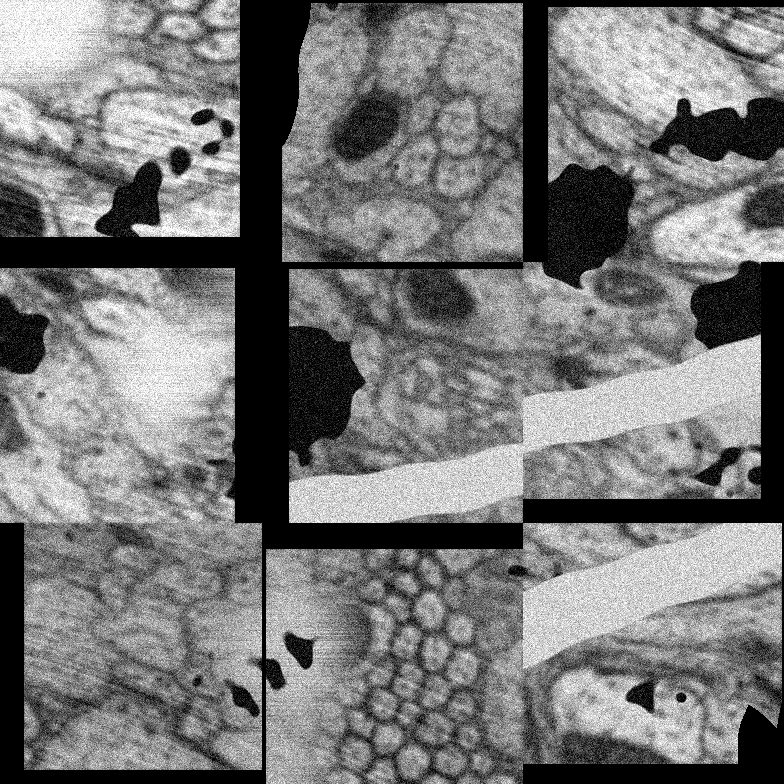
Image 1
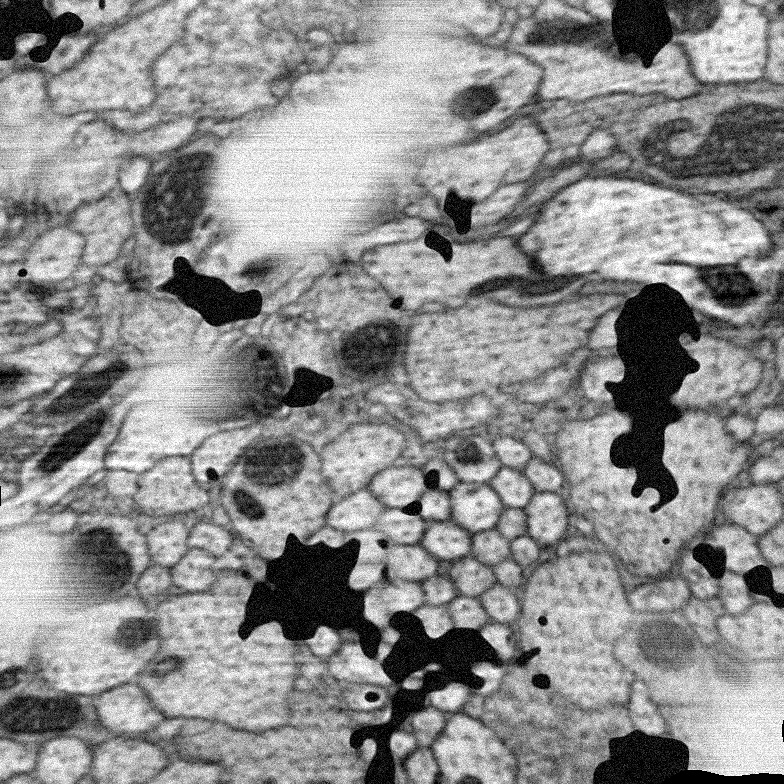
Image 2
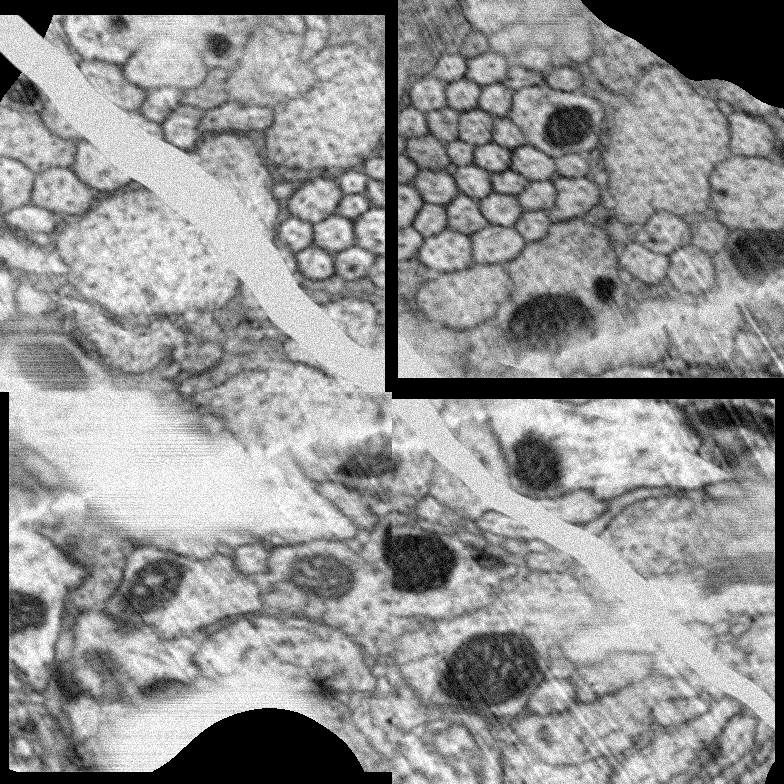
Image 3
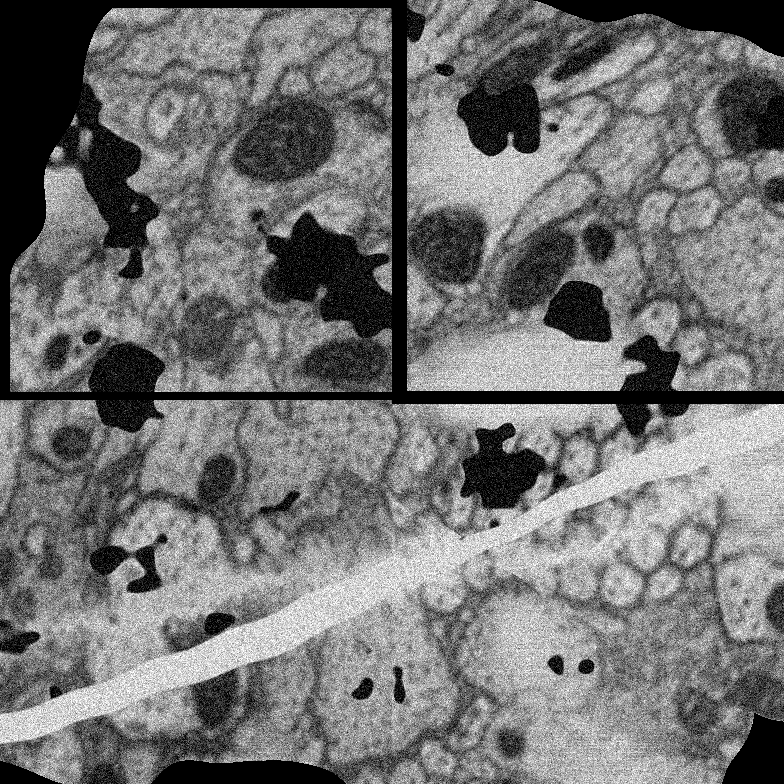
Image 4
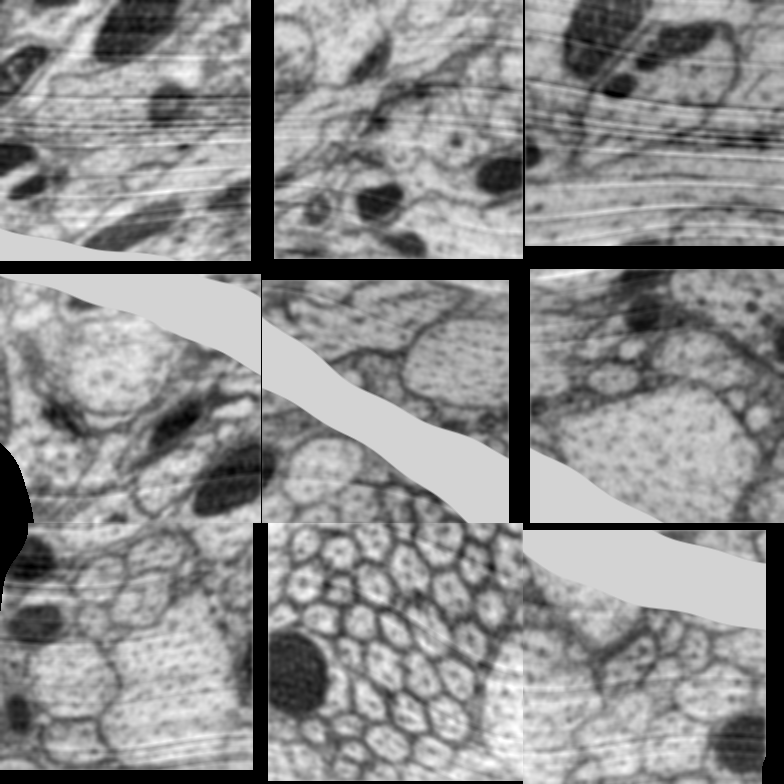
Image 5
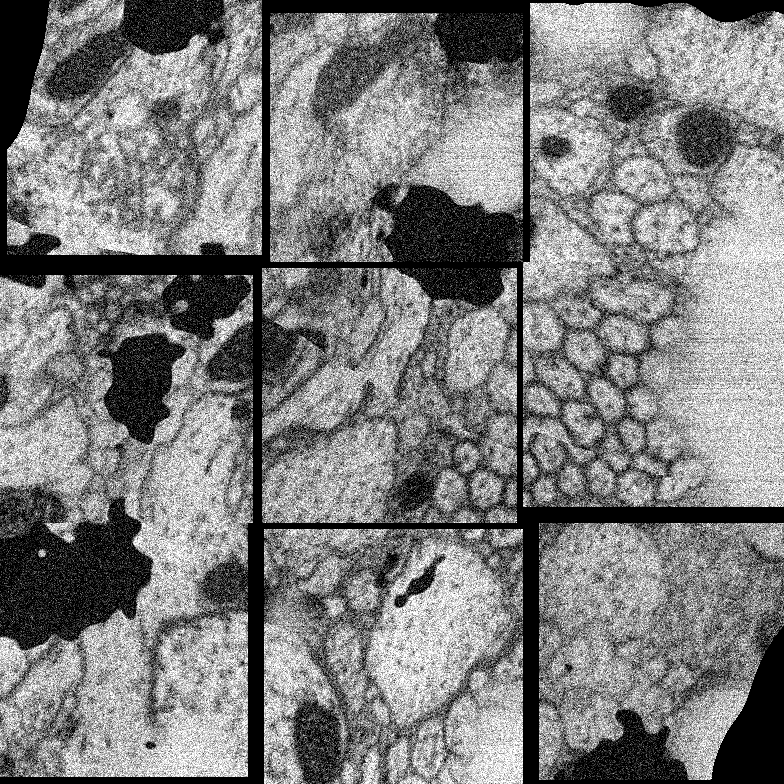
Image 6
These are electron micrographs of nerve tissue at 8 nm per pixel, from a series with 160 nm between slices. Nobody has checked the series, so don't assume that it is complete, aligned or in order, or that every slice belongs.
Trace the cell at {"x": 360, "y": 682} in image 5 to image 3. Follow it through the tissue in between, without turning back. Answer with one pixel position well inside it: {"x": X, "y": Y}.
{"x": 495, "y": 100}

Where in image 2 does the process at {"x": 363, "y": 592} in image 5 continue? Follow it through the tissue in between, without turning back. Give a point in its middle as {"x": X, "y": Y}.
{"x": 410, "y": 562}

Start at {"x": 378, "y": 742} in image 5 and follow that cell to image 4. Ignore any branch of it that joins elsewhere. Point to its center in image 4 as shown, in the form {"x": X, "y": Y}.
{"x": 689, "y": 547}

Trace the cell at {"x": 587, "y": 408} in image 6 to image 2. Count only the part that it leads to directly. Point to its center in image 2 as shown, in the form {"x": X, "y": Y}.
{"x": 446, "y": 541}

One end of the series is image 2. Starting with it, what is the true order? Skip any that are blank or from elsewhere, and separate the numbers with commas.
2, 4, 3, 1, 6, 5

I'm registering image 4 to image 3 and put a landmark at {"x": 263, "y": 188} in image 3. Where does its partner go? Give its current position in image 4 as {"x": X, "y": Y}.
{"x": 431, "y": 640}

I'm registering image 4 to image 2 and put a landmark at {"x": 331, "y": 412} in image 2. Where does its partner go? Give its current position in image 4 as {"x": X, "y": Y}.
{"x": 454, "y": 334}

